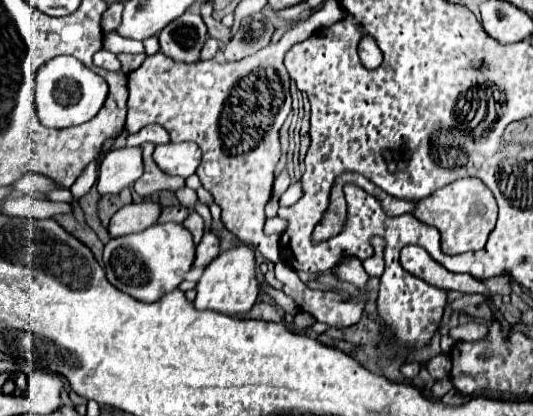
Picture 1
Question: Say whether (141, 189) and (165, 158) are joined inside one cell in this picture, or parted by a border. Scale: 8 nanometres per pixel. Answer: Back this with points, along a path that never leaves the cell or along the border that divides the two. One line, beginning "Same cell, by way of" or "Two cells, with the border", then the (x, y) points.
Two cells, with the border (155, 147), (153, 157), (160, 170), (163, 170), (170, 176), (182, 176), (182, 178), (186, 179)

